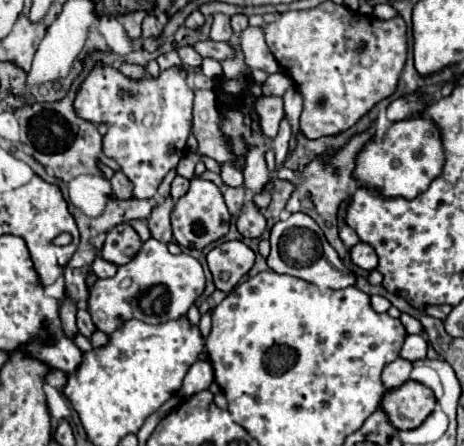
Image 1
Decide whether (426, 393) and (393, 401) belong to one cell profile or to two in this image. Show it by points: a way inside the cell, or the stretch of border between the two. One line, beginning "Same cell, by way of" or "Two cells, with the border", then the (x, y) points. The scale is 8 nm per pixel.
Same cell, by way of (399, 395)

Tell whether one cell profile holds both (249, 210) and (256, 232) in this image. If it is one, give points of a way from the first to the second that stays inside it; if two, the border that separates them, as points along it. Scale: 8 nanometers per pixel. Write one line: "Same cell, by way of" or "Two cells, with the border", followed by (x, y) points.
Same cell, by way of (259, 229)

